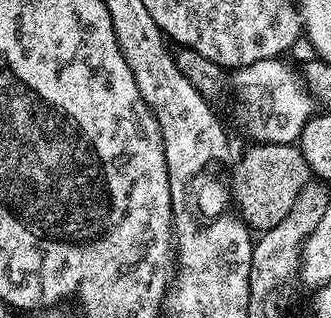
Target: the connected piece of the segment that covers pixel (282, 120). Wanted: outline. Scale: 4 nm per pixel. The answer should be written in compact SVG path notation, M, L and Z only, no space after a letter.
M280 57L262 59L258 63L250 63L244 69L235 70L234 81L240 84L244 92L244 101L252 112L248 121L248 133L256 143L270 145L290 145L299 142L302 131L314 116L313 94L306 84L305 78L296 74L292 65L287 65Z

